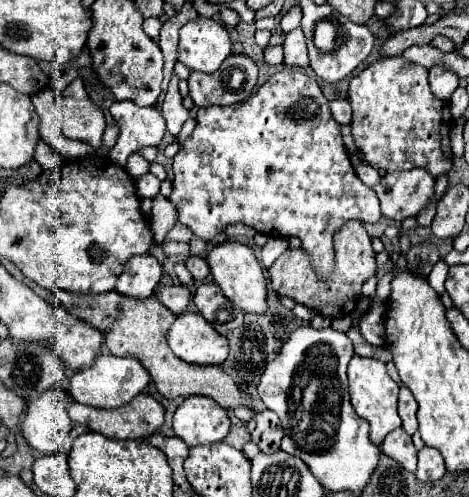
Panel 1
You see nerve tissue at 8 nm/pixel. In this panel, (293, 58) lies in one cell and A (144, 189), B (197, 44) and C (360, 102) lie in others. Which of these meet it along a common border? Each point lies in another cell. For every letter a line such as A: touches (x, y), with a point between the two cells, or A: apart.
A: apart
B: apart
C: apart

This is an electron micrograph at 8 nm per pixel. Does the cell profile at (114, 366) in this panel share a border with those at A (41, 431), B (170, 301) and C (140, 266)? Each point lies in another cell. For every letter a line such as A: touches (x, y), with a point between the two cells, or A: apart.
A: touches (70, 394)
B: apart
C: apart

